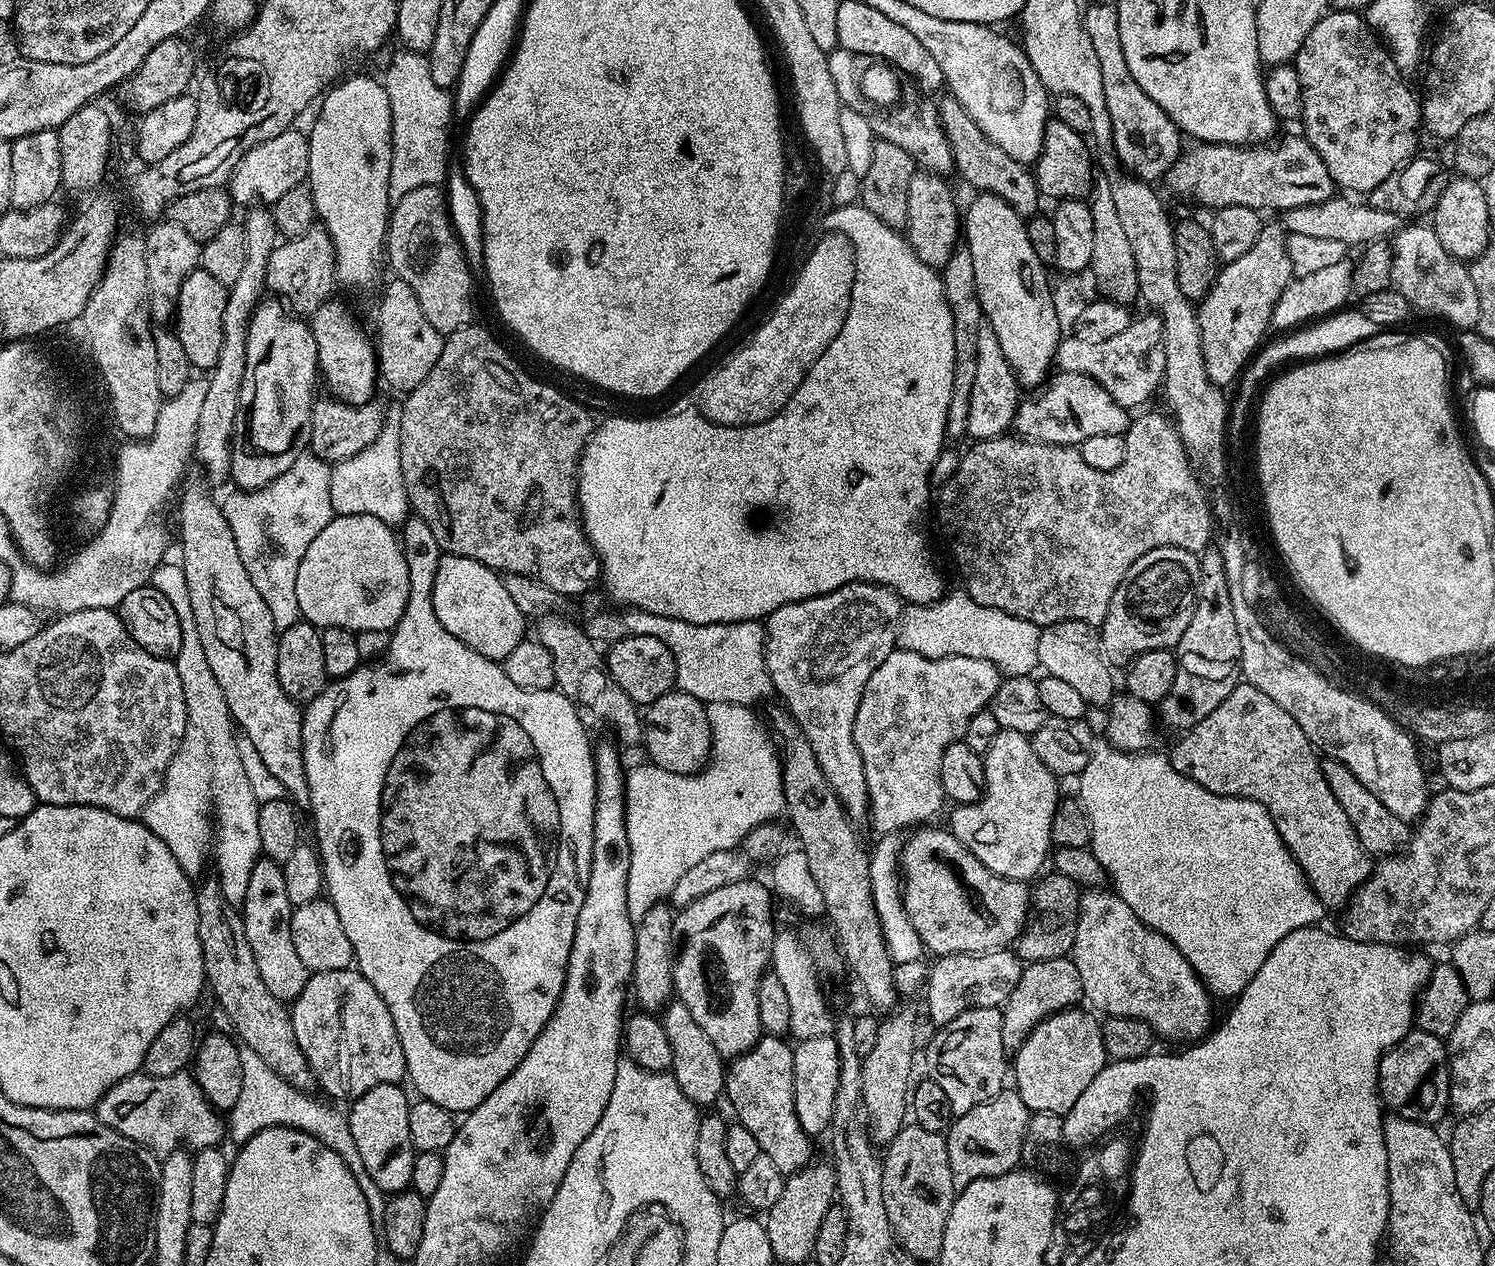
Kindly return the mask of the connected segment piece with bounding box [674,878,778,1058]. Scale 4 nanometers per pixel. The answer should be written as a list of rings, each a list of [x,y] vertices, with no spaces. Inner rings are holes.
[[[749,878],[730,882],[730,886],[718,886],[718,890],[710,890],[710,894],[690,902],[674,916],[676,928],[690,926],[690,930],[698,934],[696,946],[700,944],[706,950],[706,958],[714,958],[716,950],[720,950],[724,956],[722,964],[728,966],[728,982],[724,982],[724,988],[730,988],[732,992],[722,990],[714,994],[712,1014],[708,1012],[704,992],[696,992],[700,996],[690,996],[694,992],[684,992],[678,997],[686,1010],[690,1010],[694,1022],[698,1022],[710,1042],[714,1042],[718,1054],[725,1058],[735,1058],[749,1052],[762,1035],[758,1018],[758,982],[769,971],[772,943],[778,935],[778,927],[772,921],[774,896],[769,885],[764,884]]]

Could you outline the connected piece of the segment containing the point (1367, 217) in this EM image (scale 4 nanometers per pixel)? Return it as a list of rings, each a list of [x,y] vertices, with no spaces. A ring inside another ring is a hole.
[[[1344,194],[1333,195],[1331,200],[1314,206],[1294,206],[1282,214],[1285,233],[1306,234],[1313,238],[1331,238],[1349,246],[1367,246],[1374,240],[1395,237],[1402,227],[1402,218],[1390,210],[1374,210],[1367,202],[1355,204],[1355,199]]]

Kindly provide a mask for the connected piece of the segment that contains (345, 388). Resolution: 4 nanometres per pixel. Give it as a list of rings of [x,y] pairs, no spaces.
[[[327,300],[316,312],[311,313],[309,328],[314,334],[317,369],[328,384],[335,399],[341,400],[350,405],[364,405],[373,399],[373,392],[376,384],[378,385],[378,361],[376,358],[375,347],[371,339],[364,334],[358,326],[355,318],[335,300]]]

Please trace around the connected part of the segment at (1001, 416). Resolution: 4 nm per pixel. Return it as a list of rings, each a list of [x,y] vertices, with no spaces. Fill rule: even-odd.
[[[983,323],[978,330],[977,365],[974,369],[974,388],[970,390],[970,410],[966,418],[967,435],[973,441],[993,440],[996,436],[1003,436],[1013,427],[1016,419],[1016,405],[1022,399],[1022,386],[1012,373],[1012,367],[1006,362],[1006,354],[1002,354],[1002,346],[998,346],[998,338],[988,323]]]

